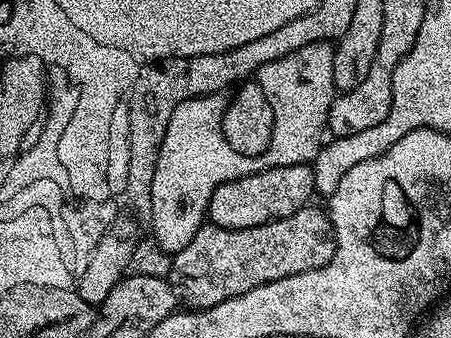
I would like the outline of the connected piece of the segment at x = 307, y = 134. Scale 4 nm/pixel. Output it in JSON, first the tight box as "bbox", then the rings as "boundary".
{"bbox":[149,41,337,256],"boundary":[[[330,41],[310,42],[259,67],[258,84],[271,100],[273,108],[273,134],[268,150],[256,158],[241,156],[226,143],[222,135],[222,118],[228,99],[222,93],[203,94],[173,108],[151,181],[149,234],[152,239],[155,237],[156,244],[167,256],[181,252],[181,248],[185,248],[185,244],[197,236],[199,229],[208,221],[209,200],[221,184],[256,174],[271,166],[306,166],[313,163],[324,145],[327,117],[337,97],[333,84],[334,51]]]}

